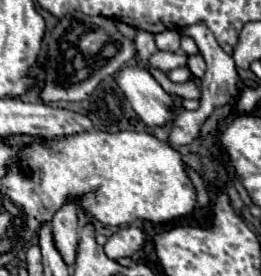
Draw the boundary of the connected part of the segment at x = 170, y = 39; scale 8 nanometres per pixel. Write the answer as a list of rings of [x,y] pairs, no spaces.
[[[164,30],[156,34],[156,46],[160,50],[180,50],[180,36],[176,30]]]

